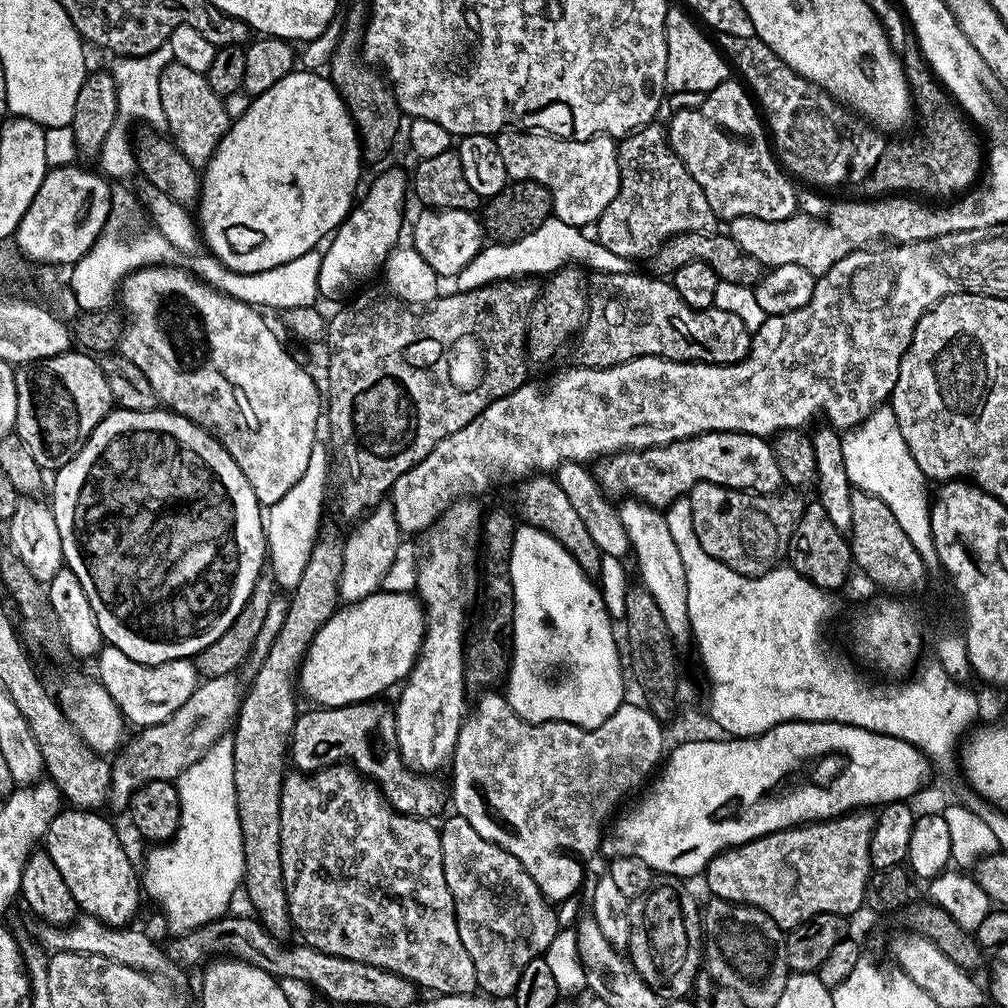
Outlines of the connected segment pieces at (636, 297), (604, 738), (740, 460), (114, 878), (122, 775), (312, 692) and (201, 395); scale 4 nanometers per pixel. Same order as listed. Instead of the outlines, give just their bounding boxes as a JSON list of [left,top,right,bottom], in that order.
[[573,270,752,368],[450,690,666,902],[598,432,784,510],[46,807,142,928],[110,675,242,813],[298,590,424,708],[118,266,322,506]]

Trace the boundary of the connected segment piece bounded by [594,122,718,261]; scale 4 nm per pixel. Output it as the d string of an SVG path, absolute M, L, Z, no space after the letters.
M656 122L645 124L619 141L616 150L620 171L618 194L614 194L614 202L610 202L606 210L602 210L600 219L594 225L595 239L606 246L610 254L618 254L631 261L635 261L636 256L647 257L658 247L660 241L667 240L669 236L677 236L683 232L712 232L715 224L718 224L718 217L714 210L710 210L710 202L706 202L702 186L694 182L690 170L686 170L684 163L669 146L667 131L658 125Z

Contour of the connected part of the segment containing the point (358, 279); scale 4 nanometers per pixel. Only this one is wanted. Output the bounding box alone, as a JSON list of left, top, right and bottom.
[318,168,410,302]

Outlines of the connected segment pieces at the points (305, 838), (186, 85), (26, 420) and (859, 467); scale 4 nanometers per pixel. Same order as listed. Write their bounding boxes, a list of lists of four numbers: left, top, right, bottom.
[[280,764,477,995],[158,62,230,170],[15,350,113,470],[842,407,936,558]]

